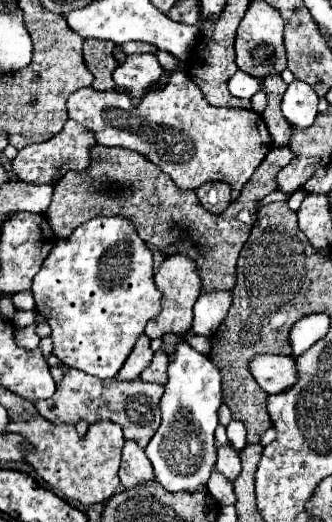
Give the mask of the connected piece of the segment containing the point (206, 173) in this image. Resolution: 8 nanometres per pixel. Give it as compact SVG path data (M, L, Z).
M182 70L174 72L164 88L148 90L138 100L126 92L80 88L70 94L66 106L68 116L92 130L98 144L130 148L142 154L168 174L180 190L196 190L206 182L226 182L230 188L242 190L272 150L272 138L260 114L210 106Z

